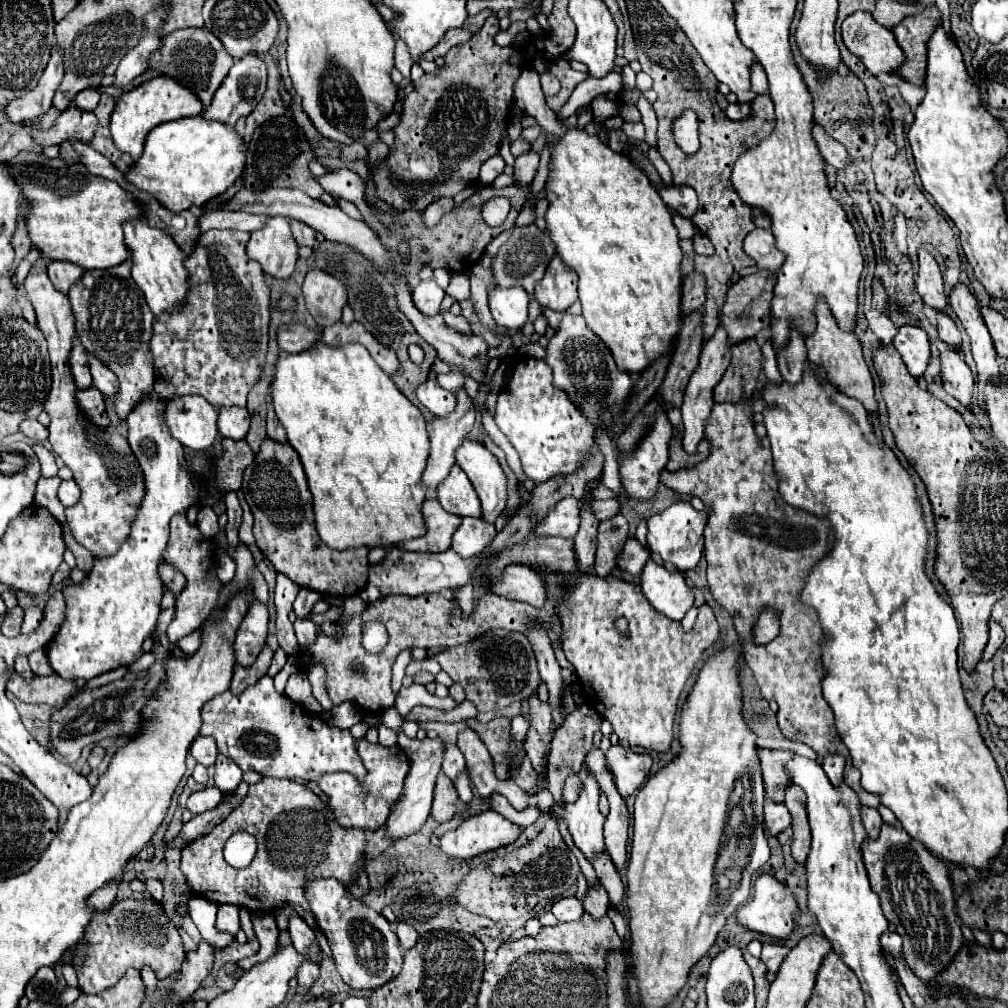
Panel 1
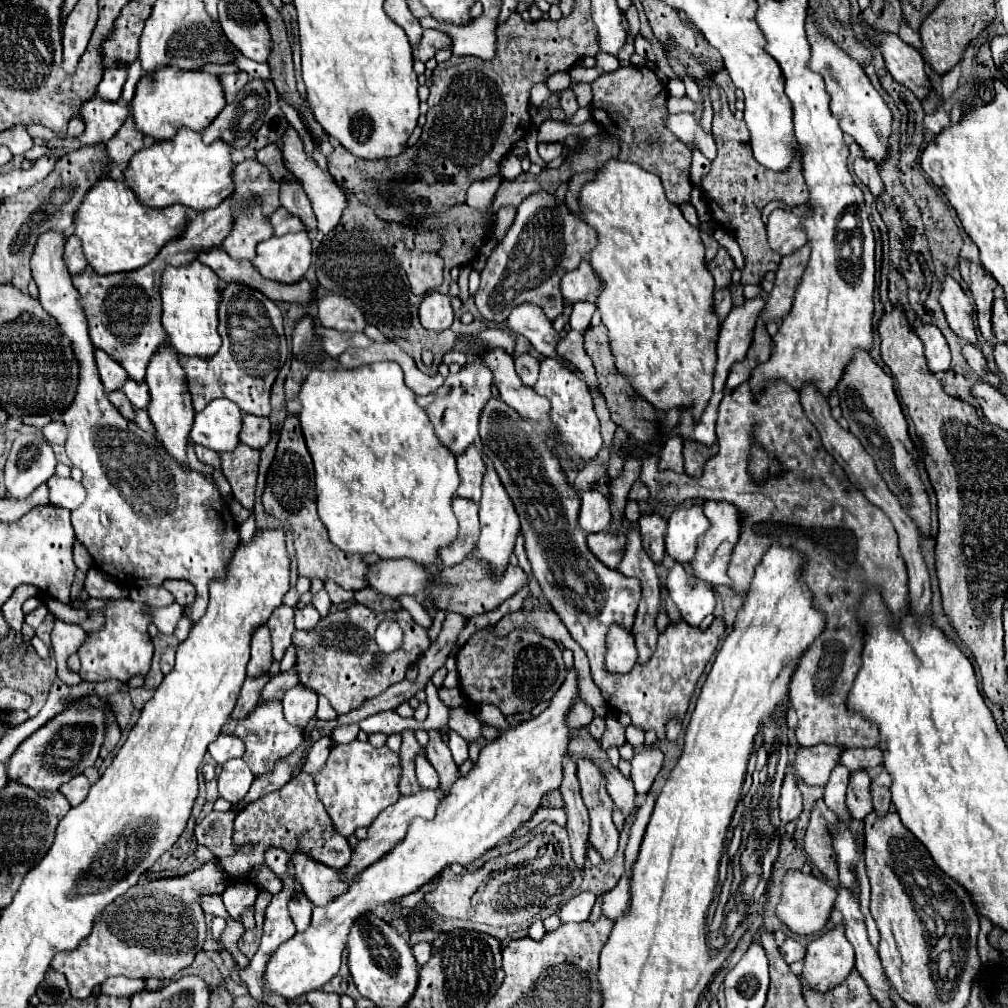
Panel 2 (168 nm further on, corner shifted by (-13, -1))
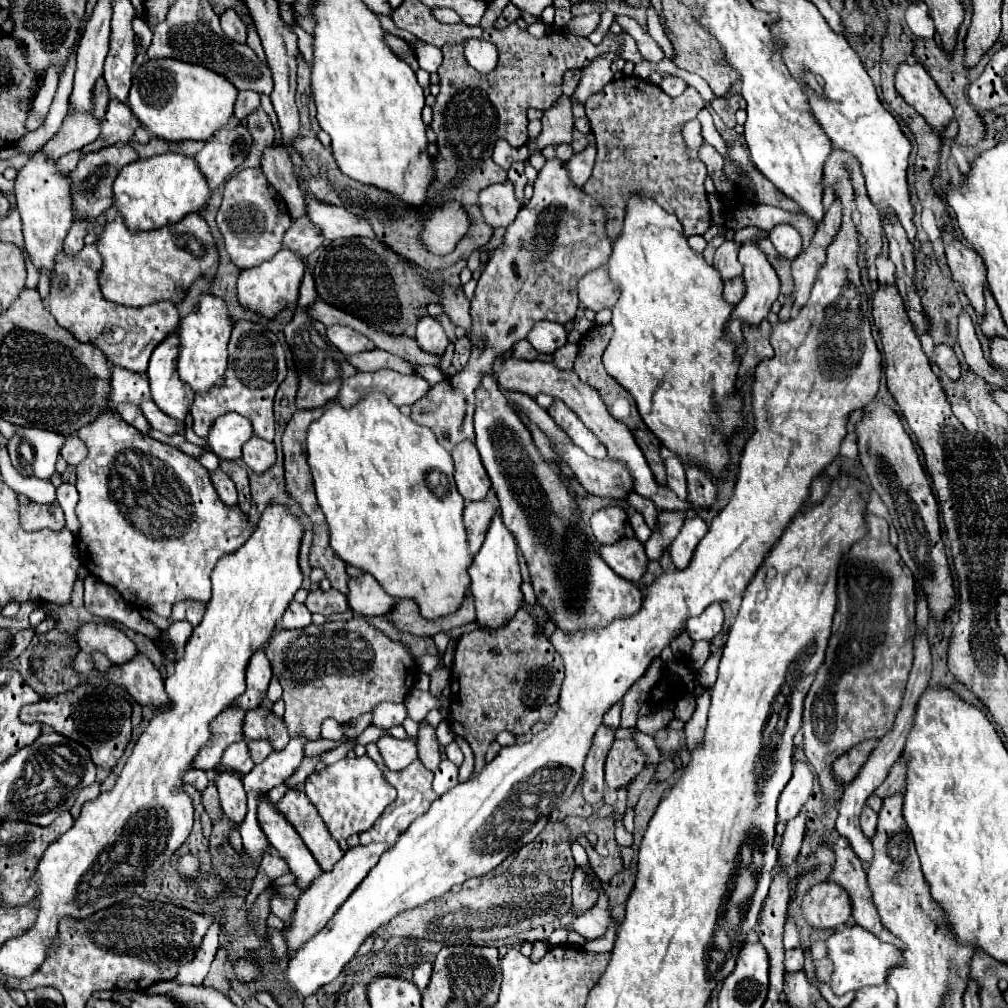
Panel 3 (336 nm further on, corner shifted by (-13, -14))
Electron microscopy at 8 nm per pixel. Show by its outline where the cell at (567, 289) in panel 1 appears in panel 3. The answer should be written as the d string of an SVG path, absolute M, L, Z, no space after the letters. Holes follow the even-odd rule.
M606 266L588 272L578 282L578 300L588 310L600 312L604 308L612 308L618 296L620 296L620 290L610 282Z

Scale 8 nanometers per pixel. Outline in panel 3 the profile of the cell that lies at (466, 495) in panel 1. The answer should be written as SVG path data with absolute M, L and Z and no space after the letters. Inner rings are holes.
M460 442L452 450L454 458L454 480L460 496L466 502L480 502L486 500L490 490L490 478L480 462L478 450L474 442Z

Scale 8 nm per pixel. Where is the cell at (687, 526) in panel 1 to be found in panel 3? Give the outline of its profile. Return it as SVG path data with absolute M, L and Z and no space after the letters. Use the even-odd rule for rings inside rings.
M690 518L690 520L684 520L684 526L680 530L680 534L674 538L674 542L670 544L668 552L670 552L670 558L674 562L676 568L686 568L700 538L708 532L708 526L702 518Z

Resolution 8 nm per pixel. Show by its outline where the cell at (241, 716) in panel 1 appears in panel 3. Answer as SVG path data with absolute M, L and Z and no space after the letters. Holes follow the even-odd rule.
M246 740L246 742L248 742L248 750L254 764L260 764L274 752L274 746L270 744L270 740Z

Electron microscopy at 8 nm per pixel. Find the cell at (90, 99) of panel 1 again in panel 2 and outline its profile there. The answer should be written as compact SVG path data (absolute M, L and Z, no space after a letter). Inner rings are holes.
M118 65L118 67L108 67L104 71L104 77L98 85L98 97L106 101L118 101L122 95L122 87L128 77L128 65Z

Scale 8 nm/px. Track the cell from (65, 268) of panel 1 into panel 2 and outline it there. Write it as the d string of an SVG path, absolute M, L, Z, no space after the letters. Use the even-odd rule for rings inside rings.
M70 235L68 241L66 241L64 261L66 261L70 273L80 273L86 267L86 257L84 257L84 251L82 251L82 243L76 235Z

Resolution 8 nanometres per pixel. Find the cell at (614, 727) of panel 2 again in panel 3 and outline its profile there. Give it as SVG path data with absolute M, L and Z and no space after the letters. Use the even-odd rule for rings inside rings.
M614 740L606 758L606 784L610 790L626 786L644 768L644 756L634 740Z

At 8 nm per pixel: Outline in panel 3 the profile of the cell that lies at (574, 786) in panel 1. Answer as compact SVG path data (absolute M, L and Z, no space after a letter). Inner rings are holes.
M600 726L598 732L594 734L590 752L588 752L586 762L584 762L582 794L584 794L584 800L588 804L598 804L604 800L604 790L606 790L604 760L606 760L606 754L610 750L612 740L614 740L614 730L606 728L606 726Z

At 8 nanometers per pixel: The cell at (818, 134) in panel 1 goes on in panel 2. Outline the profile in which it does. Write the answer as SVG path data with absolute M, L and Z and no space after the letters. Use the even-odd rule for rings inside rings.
M864 157L862 159L856 159L854 163L854 173L860 177L860 181L872 191L872 195L876 199L880 199L884 187L882 187L882 179L880 179L880 171L876 167L876 163L870 163L870 159L866 161Z

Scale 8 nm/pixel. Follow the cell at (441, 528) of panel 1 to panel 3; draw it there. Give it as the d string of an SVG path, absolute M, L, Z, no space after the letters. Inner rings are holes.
M492 500L466 504L466 508L464 508L464 524L466 524L468 546L470 546L472 554L478 554L494 512L496 512L496 508L494 508Z

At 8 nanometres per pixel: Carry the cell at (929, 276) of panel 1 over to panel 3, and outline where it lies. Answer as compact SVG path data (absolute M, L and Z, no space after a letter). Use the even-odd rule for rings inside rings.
M964 310L958 316L958 342L960 342L966 364L978 376L982 376L988 384L992 384L996 388L1006 388L1006 376L998 374L998 370L992 368L990 362L986 362L982 348L980 348L980 342L978 342L978 336L974 332L974 324L972 324L968 312L964 312Z

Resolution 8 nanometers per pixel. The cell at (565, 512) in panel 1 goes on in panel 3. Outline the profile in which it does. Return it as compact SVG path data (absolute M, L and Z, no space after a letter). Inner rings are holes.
M608 506L596 510L590 518L590 528L598 544L612 544L624 536L624 522L626 512L620 506Z

